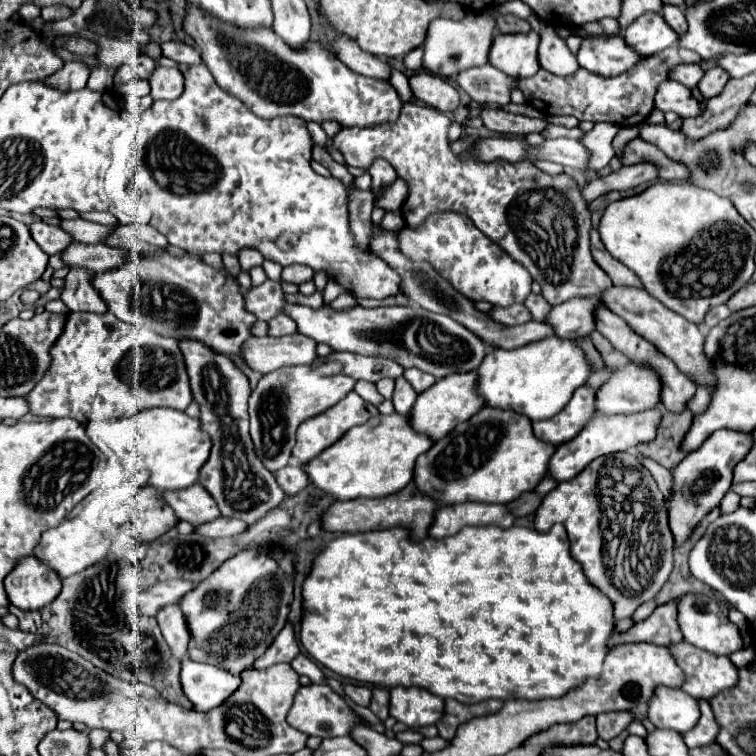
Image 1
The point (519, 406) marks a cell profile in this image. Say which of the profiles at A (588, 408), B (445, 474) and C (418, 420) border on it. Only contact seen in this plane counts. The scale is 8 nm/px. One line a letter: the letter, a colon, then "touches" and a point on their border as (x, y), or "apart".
A: touches (561, 409)
B: touches (511, 410)
C: touches (476, 392)

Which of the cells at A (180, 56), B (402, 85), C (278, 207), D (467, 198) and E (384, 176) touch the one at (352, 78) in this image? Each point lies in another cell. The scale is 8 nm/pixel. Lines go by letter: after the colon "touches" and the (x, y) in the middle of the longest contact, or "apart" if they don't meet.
A: touches (199, 51)
B: touches (396, 91)
C: touches (245, 103)
D: touches (376, 124)
E: apart

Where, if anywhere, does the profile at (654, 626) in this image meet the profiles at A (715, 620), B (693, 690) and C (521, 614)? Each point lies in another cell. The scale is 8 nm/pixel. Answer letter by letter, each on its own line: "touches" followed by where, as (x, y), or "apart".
A: touches (678, 620)
B: touches (675, 643)
C: touches (609, 639)

